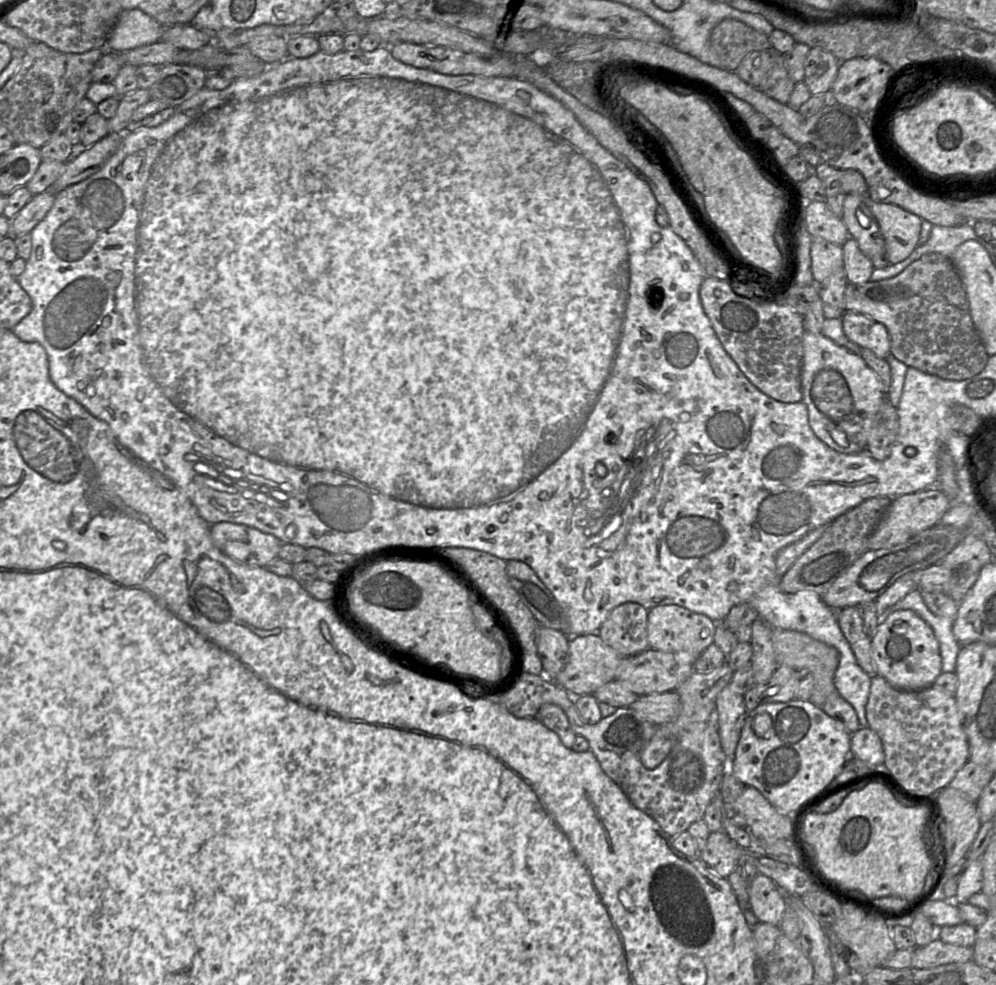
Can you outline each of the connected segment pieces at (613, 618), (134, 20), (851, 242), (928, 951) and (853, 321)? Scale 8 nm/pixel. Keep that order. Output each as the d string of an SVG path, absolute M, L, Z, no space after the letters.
M635 602L615 607L598 630L598 635L621 657L637 655L649 649L648 610Z
M140 9L122 10L107 40L107 51L124 52L160 41L164 27Z
M848 237L842 245L843 269L850 284L864 284L874 270L872 262L859 249L854 238Z
M935 938L928 945L913 949L912 967L935 968L950 963L973 961L973 947L957 946Z
M845 311L841 316L845 336L862 348L871 350L878 358L886 359L890 354L890 339L886 328L868 316Z

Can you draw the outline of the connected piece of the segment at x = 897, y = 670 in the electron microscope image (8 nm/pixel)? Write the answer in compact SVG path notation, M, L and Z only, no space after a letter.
M897 610L880 619L871 636L871 650L876 673L900 690L929 689L942 673L939 642L934 631L912 610Z

